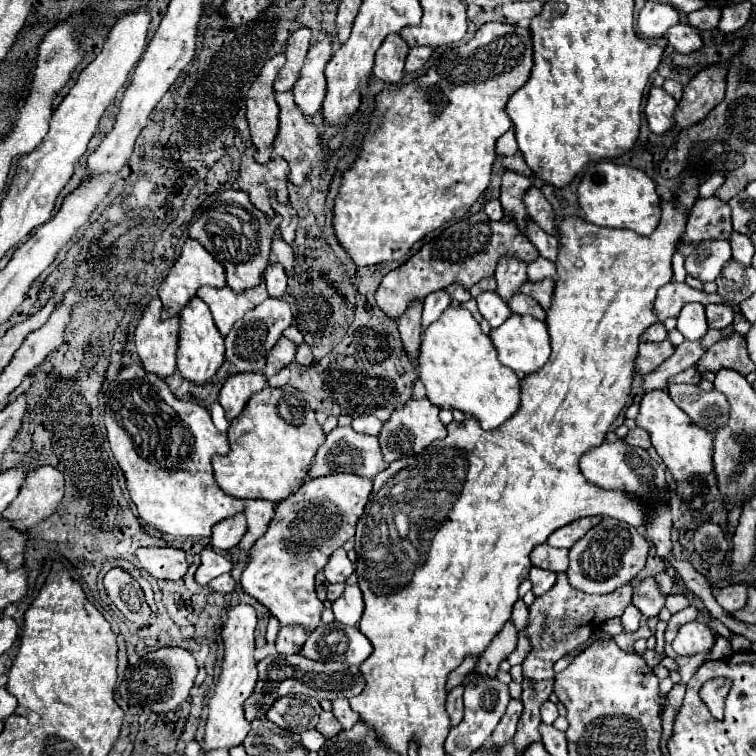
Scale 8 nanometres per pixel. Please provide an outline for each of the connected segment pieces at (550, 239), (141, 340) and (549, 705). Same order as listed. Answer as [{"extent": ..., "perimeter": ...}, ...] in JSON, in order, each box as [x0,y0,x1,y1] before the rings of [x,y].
[{"extent":[528,221,558,261],"perimeter":[[[534,221],[528,223],[528,241],[536,245],[538,253],[550,261],[556,261],[558,255],[558,237],[546,235]]]},{"extent":[134,299,180,379],"perimeter":[[[152,299],[134,331],[134,341],[144,369],[166,379],[176,371],[180,319],[170,317],[162,321],[160,311],[160,299]]]},{"extent":[540,701,558,725],"perimeter":[[[546,701],[542,705],[540,713],[542,713],[542,723],[546,723],[546,725],[552,725],[556,721],[556,717],[558,717],[558,709],[556,709],[556,705],[552,701]]]}]

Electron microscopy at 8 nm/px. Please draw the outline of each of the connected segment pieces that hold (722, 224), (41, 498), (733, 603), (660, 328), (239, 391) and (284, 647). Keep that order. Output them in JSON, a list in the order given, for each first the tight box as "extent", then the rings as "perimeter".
[{"extent":[680,197,732,241],"perimeter":[[[718,197],[698,199],[686,219],[686,229],[680,235],[680,241],[708,241],[708,239],[730,239],[732,219],[730,207]]]},{"extent":[4,465,64,529],"perimeter":[[[44,465],[30,473],[26,487],[22,487],[18,499],[6,507],[4,519],[22,523],[22,529],[30,529],[36,523],[52,517],[64,497],[64,473],[58,467]]]},{"extent":[714,583,748,611],"perimeter":[[[730,583],[722,589],[714,587],[714,597],[726,611],[740,611],[748,601],[748,587],[748,583]]]},{"extent":[642,323,668,341],"perimeter":[[[654,323],[654,325],[650,325],[644,333],[642,333],[642,341],[664,341],[668,337],[668,331],[664,329],[664,325],[662,323]]]},{"extent":[218,375,266,421],"perimeter":[[[232,375],[224,383],[224,387],[220,389],[220,395],[218,395],[220,405],[226,411],[226,419],[228,421],[236,419],[244,411],[248,399],[254,393],[262,391],[264,387],[266,387],[264,375]]]},{"extent":[276,625,306,655],"perimeter":[[[286,625],[278,631],[278,639],[276,639],[276,651],[284,653],[284,655],[294,655],[300,651],[302,643],[306,641],[306,629],[304,627],[294,627],[294,625]]]}]

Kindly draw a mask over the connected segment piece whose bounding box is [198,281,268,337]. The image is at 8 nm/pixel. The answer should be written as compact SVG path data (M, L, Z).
M262 281L254 291L246 291L242 295L236 295L228 287L224 289L202 287L198 289L198 297L210 307L218 331L222 333L222 337L226 337L238 319L242 319L248 311L252 311L256 305L268 299L268 293L266 283Z

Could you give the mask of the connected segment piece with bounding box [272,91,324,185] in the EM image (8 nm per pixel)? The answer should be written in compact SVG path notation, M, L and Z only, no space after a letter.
M292 91L286 93L276 93L276 101L280 105L280 131L278 131L278 139L274 141L274 151L272 157L282 157L288 161L290 165L290 183L292 185L302 185L304 179L310 175L310 171L314 169L314 163L318 163L324 157L324 149L322 149L322 137L318 133L318 127L312 125L306 115L298 109L298 105L294 103L294 95Z

